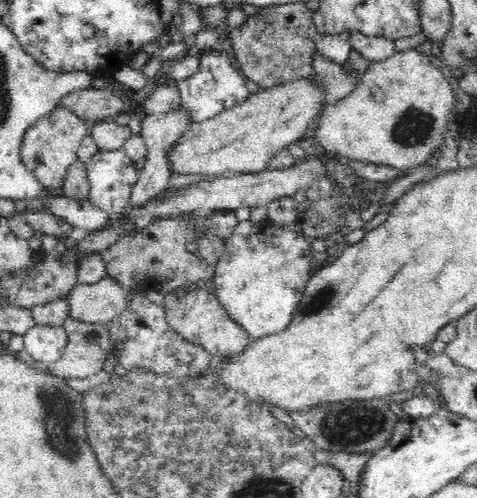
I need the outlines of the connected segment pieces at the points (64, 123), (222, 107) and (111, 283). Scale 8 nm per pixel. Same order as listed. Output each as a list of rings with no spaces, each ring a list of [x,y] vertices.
[[[63,107],[53,109],[48,116],[36,120],[25,132],[21,147],[21,159],[27,171],[47,185],[47,188],[63,186],[70,165],[77,159],[77,153],[83,139],[88,134],[86,120]]]
[[[212,51],[199,54],[201,57],[198,73],[178,81],[177,86],[182,95],[182,109],[192,113],[192,123],[198,123],[229,110],[251,96],[246,88],[246,77],[240,76],[224,51]]]
[[[110,275],[94,284],[78,284],[67,296],[68,314],[74,320],[104,324],[126,310],[126,289]]]

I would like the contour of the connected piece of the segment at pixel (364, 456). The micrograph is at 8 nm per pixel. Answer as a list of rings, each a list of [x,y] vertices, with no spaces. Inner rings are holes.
[[[317,449],[314,452],[316,464],[331,464],[338,466],[343,472],[344,478],[350,482],[361,481],[366,463],[371,460],[374,452],[332,452],[330,450]]]

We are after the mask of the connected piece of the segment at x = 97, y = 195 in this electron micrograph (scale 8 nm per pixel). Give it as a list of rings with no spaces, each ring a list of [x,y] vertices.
[[[99,151],[86,163],[90,190],[88,202],[110,217],[128,209],[131,189],[139,177],[124,151]]]

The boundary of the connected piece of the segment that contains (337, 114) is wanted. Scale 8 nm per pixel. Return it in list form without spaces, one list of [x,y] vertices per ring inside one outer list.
[[[416,49],[398,51],[386,60],[370,63],[361,76],[358,88],[350,95],[334,105],[324,103],[315,120],[318,128],[314,136],[318,145],[322,146],[322,152],[332,152],[338,159],[391,166],[406,174],[435,159],[440,146],[444,143],[442,140],[446,136],[446,128],[451,125],[448,122],[452,122],[450,117],[455,104],[450,77],[442,69],[432,64],[424,53]]]

